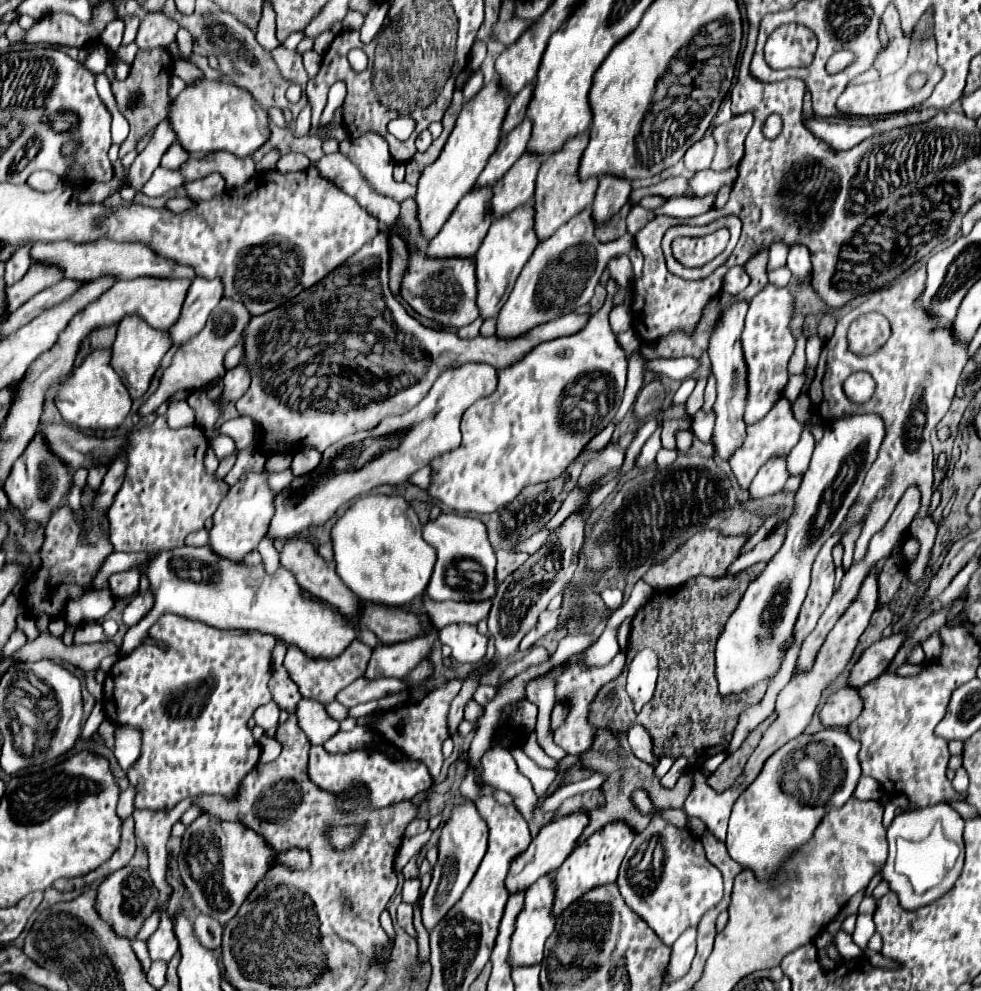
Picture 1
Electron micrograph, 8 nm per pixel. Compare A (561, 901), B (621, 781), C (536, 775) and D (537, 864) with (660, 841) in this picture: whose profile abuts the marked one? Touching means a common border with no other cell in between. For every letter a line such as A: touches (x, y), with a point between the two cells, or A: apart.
A: touches (624, 857)
B: touches (645, 827)
C: apart
D: apart

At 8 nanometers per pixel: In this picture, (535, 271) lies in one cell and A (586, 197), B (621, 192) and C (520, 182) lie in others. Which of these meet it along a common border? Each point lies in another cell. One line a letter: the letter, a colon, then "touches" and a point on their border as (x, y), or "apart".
A: touches (564, 223)
B: touches (592, 216)
C: apart

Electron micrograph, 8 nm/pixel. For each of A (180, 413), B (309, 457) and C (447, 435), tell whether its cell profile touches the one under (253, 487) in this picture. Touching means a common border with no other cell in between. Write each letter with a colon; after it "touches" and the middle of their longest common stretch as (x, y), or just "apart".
A: apart
B: apart
C: touches (272, 514)

